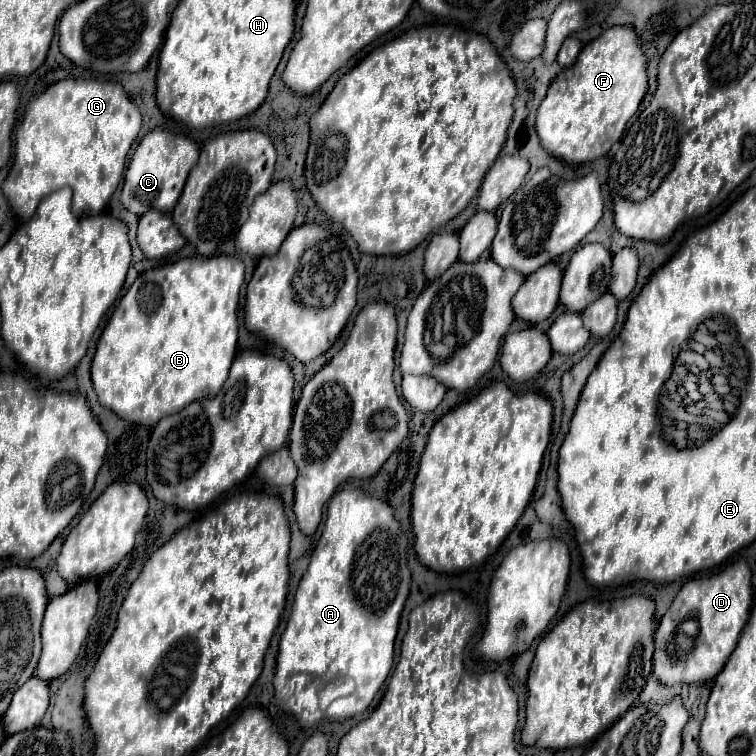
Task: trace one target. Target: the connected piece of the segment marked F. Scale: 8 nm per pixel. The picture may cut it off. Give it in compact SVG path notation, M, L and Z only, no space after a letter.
M610 27L598 39L584 45L576 63L550 83L536 117L542 147L572 167L604 157L620 141L626 123L636 113L646 91L646 57L636 43L634 29Z

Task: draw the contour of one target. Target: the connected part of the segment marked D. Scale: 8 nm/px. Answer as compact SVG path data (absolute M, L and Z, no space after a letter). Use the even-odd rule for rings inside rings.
M736 561L716 575L692 579L680 589L672 607L660 619L660 625L654 633L652 675L662 685L670 687L676 683L712 683L714 681L714 677L718 675L718 671L724 667L730 653L734 651L740 631L750 617L750 607L752 607L750 577L752 573L748 563ZM688 619L696 619L700 625L700 631L690 649L688 649L688 639L684 639L684 635L678 633L678 627Z

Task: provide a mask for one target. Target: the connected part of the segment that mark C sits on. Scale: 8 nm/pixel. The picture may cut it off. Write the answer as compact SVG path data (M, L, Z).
M154 129L136 147L122 187L122 205L136 213L138 217L150 209L158 209L164 213L172 213L174 205L178 203L184 183L194 169L198 159L198 147L190 137L168 133L162 129Z

